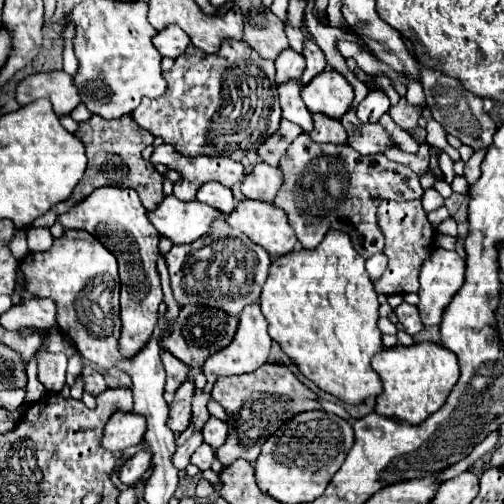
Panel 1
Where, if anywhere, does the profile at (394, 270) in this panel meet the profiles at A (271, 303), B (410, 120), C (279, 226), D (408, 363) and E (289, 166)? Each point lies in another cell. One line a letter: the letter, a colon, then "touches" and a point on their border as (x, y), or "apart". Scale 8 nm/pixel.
A: touches (375, 289)
B: apart
C: apart
D: apart
E: touches (377, 216)

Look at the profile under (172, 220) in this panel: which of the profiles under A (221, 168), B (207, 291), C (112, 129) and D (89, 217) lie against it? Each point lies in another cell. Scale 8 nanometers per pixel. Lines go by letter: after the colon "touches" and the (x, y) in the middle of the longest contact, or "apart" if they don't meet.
A: touches (182, 199)
B: touches (201, 236)
C: touches (156, 205)
D: touches (152, 223)

